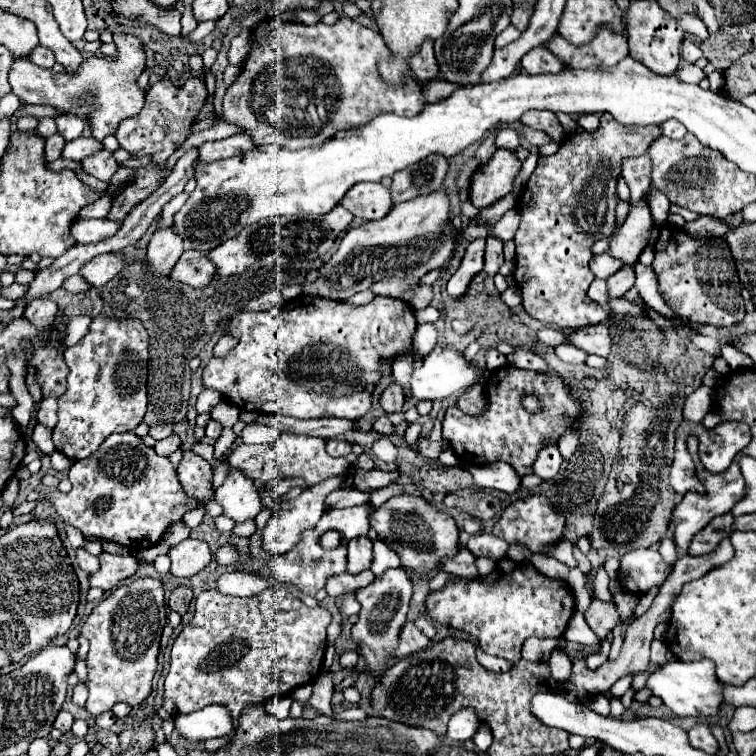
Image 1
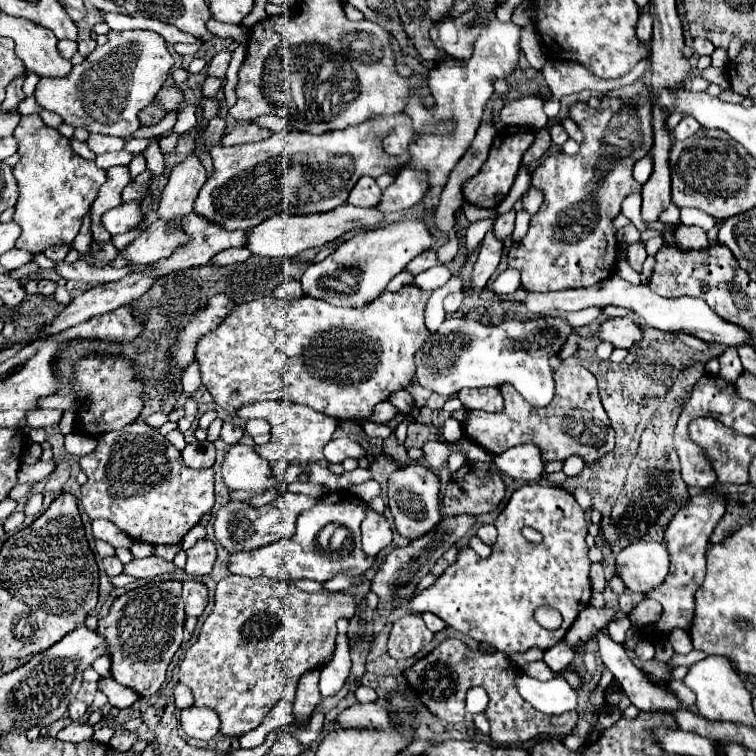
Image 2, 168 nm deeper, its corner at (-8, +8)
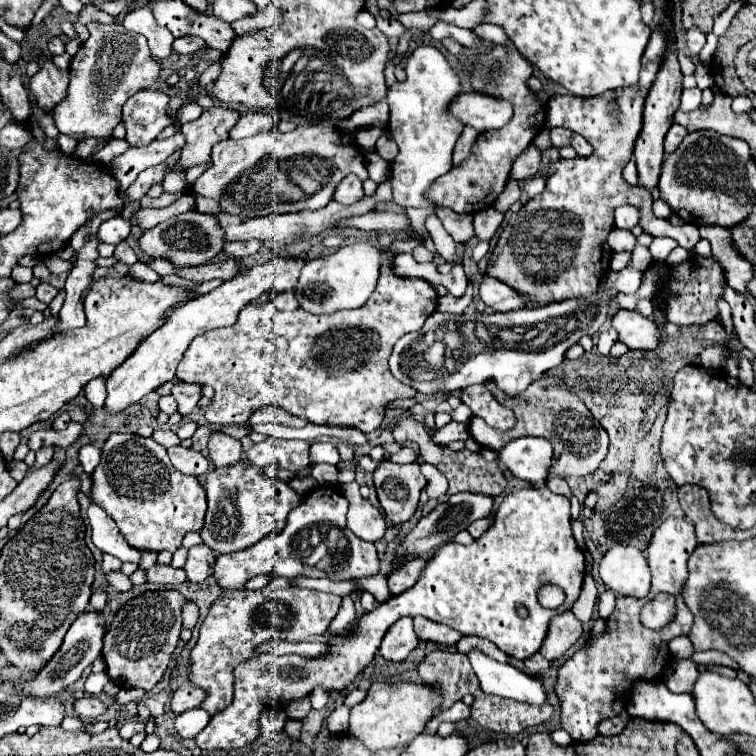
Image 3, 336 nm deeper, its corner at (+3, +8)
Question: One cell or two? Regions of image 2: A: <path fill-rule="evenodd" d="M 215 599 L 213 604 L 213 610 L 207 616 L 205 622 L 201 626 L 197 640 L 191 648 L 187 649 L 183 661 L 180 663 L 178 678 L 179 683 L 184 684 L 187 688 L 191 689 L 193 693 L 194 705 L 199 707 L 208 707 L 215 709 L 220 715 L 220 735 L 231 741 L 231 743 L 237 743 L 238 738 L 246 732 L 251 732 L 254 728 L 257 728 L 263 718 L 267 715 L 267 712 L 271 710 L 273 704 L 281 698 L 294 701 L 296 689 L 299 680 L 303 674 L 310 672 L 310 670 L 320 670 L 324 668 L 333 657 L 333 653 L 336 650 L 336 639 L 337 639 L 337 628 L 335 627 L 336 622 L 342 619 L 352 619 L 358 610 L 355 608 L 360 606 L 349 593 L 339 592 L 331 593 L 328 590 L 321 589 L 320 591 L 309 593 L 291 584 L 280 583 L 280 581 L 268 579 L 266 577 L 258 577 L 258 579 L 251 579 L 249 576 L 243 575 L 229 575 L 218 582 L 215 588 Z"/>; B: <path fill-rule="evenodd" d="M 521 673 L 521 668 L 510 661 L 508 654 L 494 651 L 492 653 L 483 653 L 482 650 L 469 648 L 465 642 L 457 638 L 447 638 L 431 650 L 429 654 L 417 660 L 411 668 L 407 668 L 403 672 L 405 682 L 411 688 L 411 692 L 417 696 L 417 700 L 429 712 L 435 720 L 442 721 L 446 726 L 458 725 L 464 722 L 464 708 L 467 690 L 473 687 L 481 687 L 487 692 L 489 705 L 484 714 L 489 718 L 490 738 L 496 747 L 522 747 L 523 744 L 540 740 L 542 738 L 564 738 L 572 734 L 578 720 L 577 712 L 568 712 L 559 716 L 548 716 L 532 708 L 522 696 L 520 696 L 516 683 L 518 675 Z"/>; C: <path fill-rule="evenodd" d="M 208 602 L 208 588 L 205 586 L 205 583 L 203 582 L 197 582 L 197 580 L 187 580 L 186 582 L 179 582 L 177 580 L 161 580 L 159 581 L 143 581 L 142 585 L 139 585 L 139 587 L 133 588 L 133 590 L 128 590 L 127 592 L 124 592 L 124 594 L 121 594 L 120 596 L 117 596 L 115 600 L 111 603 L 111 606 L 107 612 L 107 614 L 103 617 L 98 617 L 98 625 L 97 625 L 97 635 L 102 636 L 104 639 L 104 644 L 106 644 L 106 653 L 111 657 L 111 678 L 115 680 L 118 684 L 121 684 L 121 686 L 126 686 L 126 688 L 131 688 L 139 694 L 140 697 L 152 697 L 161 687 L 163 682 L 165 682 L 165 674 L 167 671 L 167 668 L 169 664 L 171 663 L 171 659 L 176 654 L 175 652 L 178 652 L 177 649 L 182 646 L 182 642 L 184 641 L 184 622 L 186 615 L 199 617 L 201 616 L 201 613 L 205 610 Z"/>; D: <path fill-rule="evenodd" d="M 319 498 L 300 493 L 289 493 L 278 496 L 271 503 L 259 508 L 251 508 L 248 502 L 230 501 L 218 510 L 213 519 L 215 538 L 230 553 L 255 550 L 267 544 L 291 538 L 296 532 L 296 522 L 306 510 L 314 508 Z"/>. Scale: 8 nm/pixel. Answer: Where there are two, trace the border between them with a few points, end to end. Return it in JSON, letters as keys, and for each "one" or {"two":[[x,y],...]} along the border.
{"A":"one","B":"one","C":{"two":[[182,583],[181,599],[186,614]]},"D":"one"}

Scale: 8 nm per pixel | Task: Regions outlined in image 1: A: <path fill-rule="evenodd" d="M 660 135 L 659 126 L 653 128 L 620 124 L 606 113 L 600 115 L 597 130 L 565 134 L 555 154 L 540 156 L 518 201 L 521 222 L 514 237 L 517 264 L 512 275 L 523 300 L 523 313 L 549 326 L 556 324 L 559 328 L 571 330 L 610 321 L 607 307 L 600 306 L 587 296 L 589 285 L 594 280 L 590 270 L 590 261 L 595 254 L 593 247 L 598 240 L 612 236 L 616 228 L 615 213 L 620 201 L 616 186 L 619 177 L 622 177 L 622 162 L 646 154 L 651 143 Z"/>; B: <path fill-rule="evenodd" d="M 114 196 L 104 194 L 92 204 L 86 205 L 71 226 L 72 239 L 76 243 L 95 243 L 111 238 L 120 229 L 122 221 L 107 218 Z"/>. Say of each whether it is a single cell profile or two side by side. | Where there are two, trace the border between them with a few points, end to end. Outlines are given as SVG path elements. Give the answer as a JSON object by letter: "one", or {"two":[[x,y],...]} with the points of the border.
{"A":"one","B":{"two":[[106,217],[92,218],[79,218]]}}

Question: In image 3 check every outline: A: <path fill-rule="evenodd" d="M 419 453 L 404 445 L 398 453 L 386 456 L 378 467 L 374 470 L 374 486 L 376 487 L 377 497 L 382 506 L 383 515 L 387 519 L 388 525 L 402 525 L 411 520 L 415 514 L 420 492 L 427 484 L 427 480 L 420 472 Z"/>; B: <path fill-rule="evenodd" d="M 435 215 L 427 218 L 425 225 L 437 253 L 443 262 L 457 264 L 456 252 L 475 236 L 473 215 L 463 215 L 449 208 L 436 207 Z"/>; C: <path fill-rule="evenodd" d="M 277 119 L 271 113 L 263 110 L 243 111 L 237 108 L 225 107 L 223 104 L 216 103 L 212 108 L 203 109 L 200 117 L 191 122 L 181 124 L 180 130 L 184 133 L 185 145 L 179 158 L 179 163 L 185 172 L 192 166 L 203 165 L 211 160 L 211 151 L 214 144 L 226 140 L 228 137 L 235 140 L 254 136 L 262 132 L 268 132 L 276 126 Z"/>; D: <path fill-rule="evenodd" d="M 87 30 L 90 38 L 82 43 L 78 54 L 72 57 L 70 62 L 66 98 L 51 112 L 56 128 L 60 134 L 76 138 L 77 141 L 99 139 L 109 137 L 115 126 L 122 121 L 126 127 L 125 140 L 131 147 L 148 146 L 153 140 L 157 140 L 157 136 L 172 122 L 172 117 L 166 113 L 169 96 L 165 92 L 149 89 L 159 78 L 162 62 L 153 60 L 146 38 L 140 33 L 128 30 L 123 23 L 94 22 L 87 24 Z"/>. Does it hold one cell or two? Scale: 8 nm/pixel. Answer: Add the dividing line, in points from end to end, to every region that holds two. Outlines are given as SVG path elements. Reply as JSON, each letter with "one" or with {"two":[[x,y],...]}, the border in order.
{"A":{"two":[[385,458],[400,464],[418,461]]},"B":{"two":[[435,214],[443,229],[458,247]]},"C":{"two":[[242,112],[237,122],[229,130],[229,136]]},"D":{"two":[[148,89],[136,91],[127,99],[122,106],[122,120]]}}

